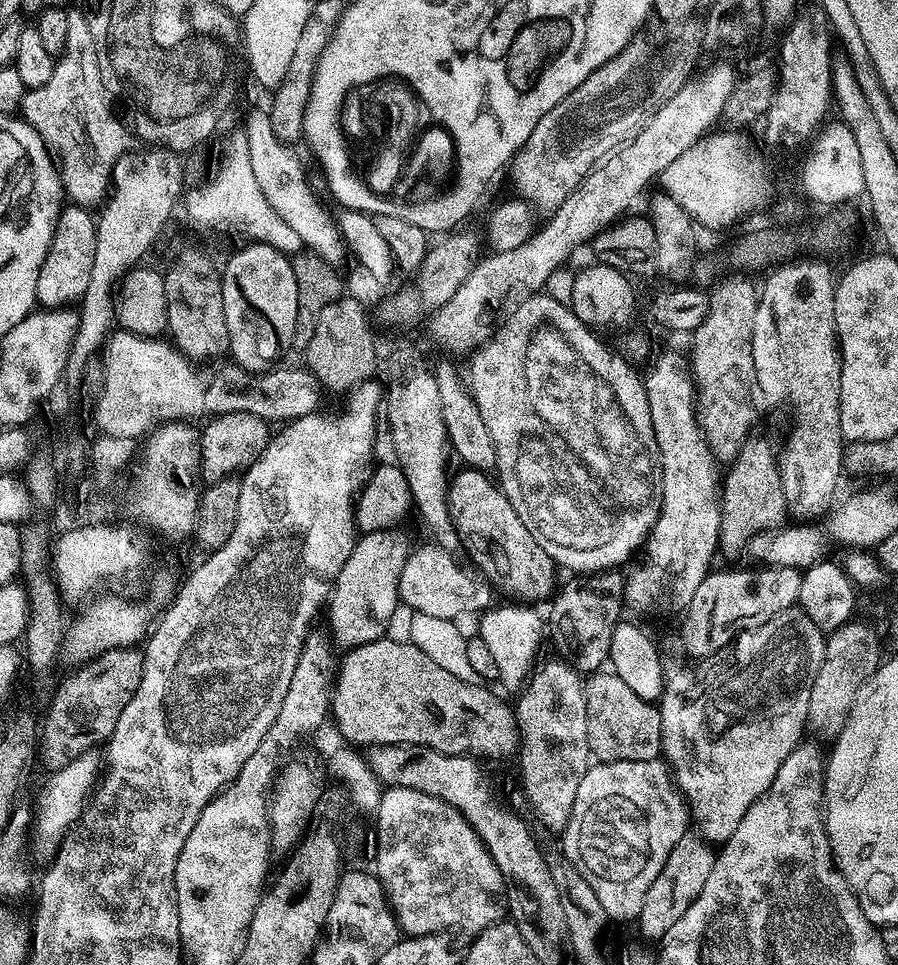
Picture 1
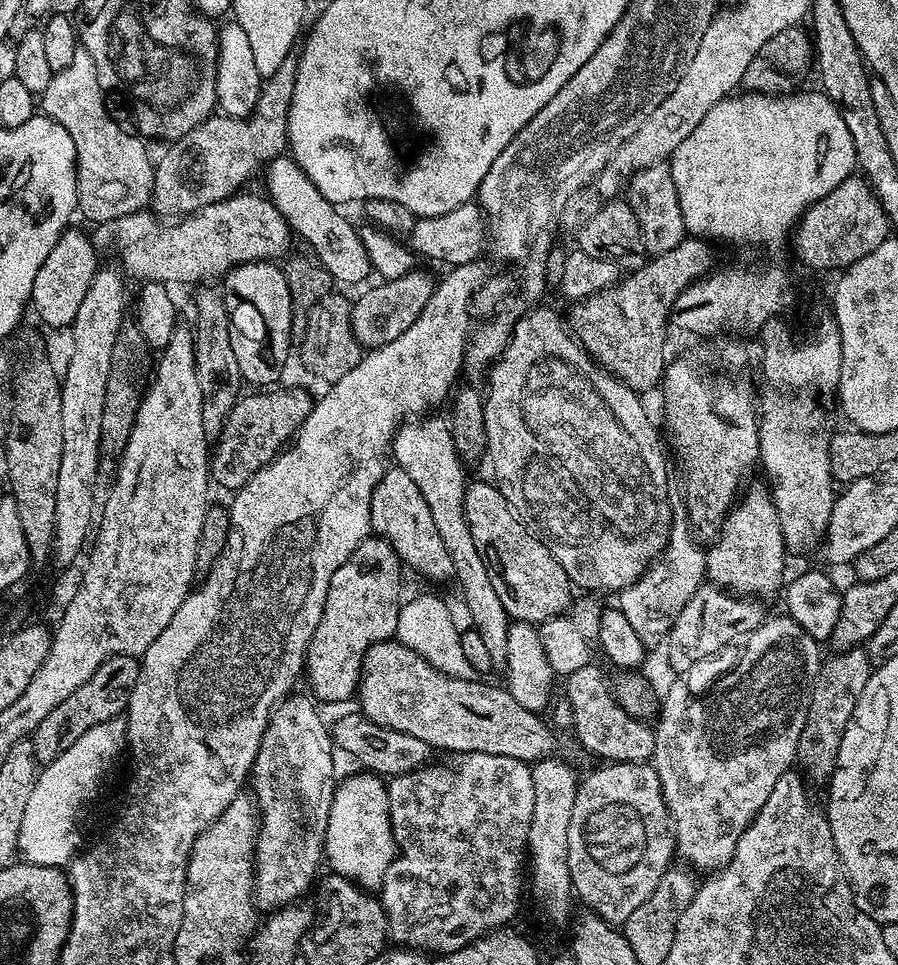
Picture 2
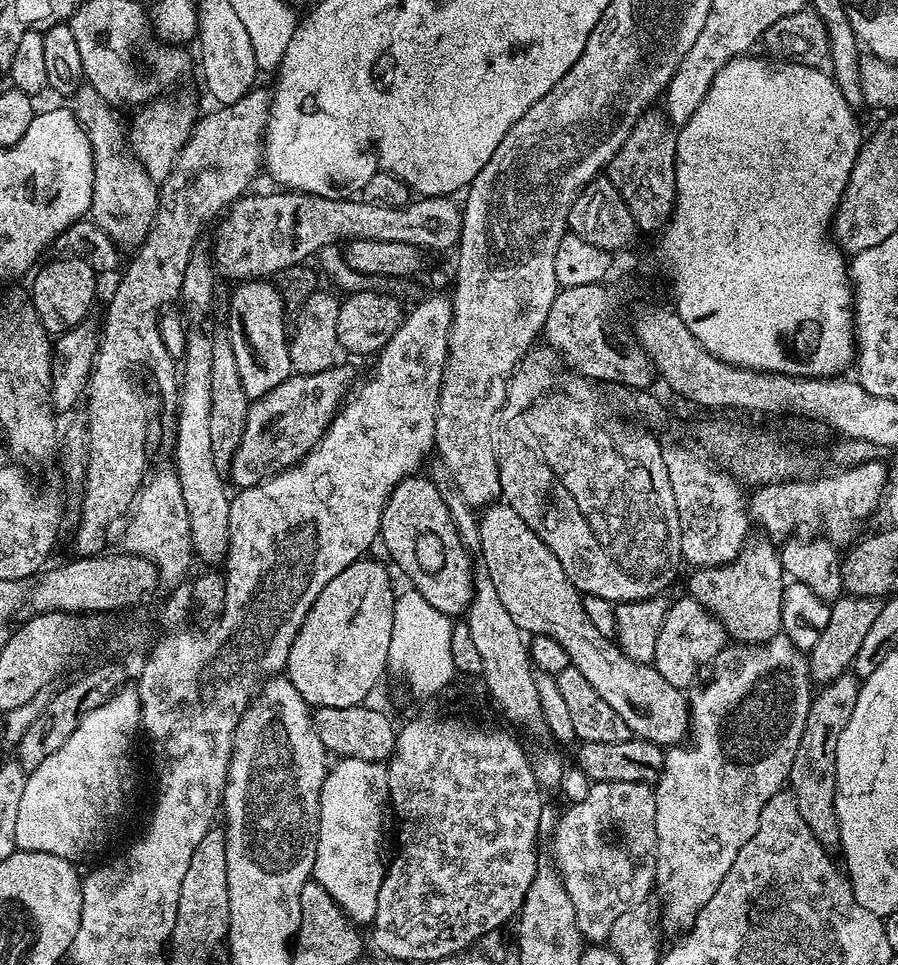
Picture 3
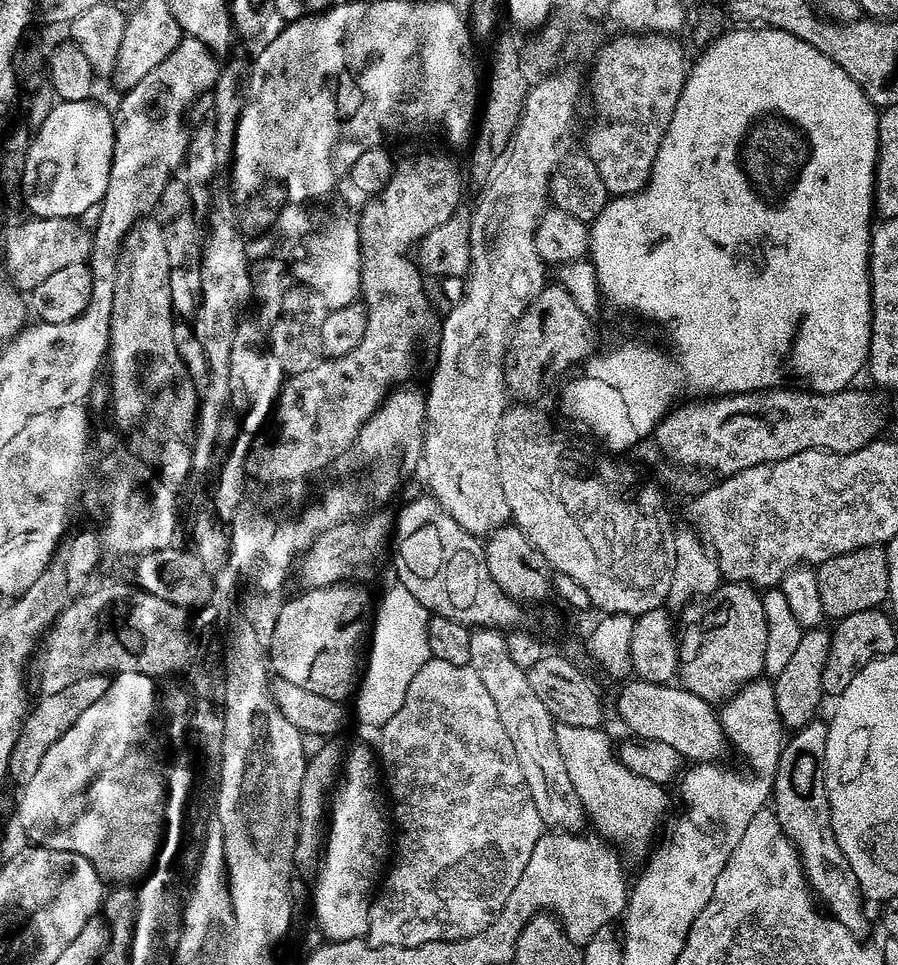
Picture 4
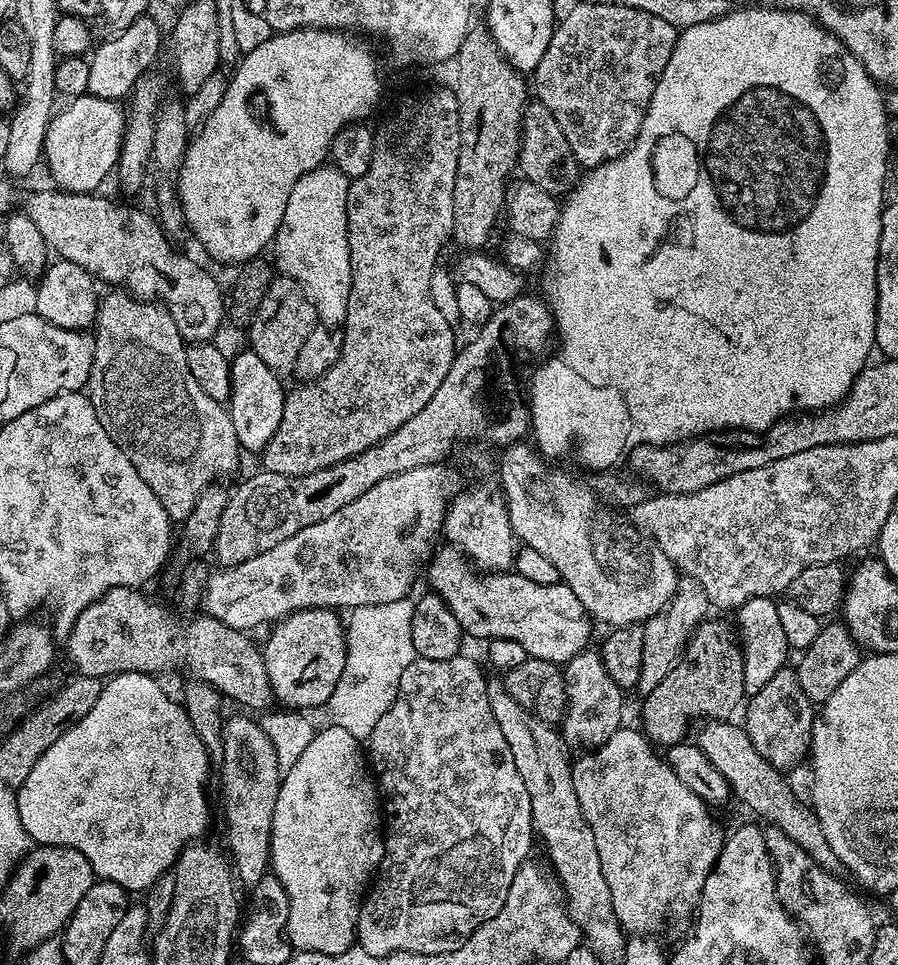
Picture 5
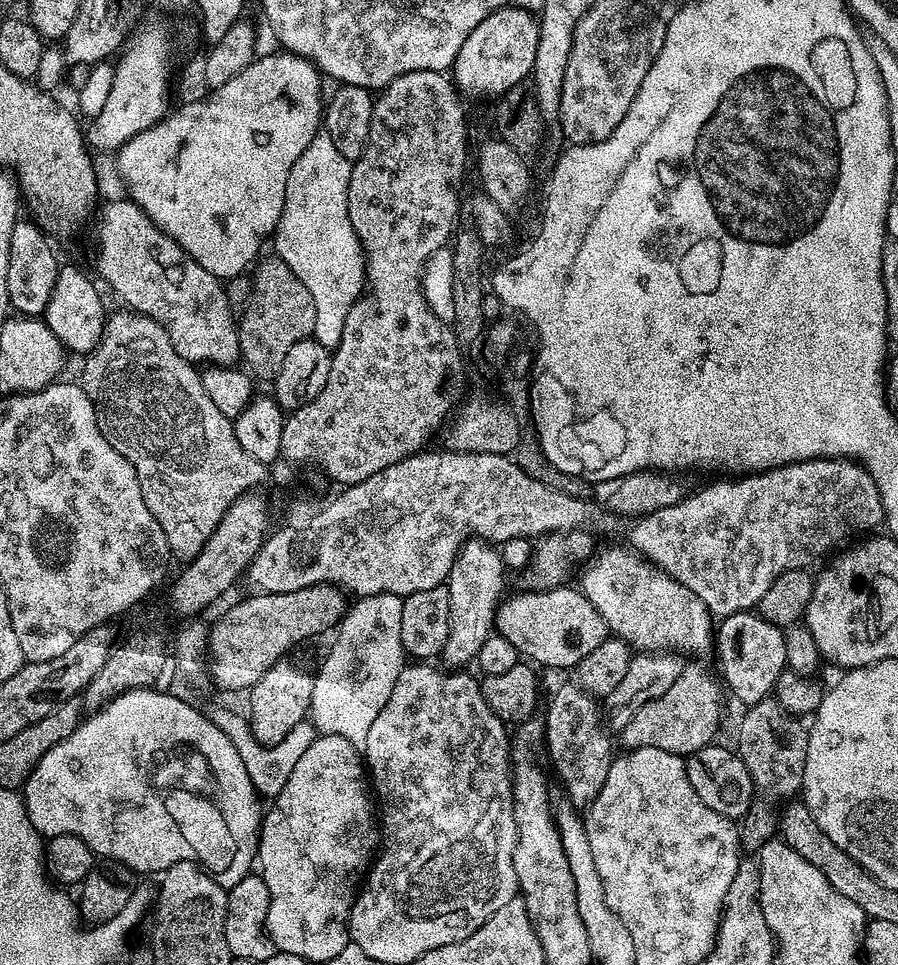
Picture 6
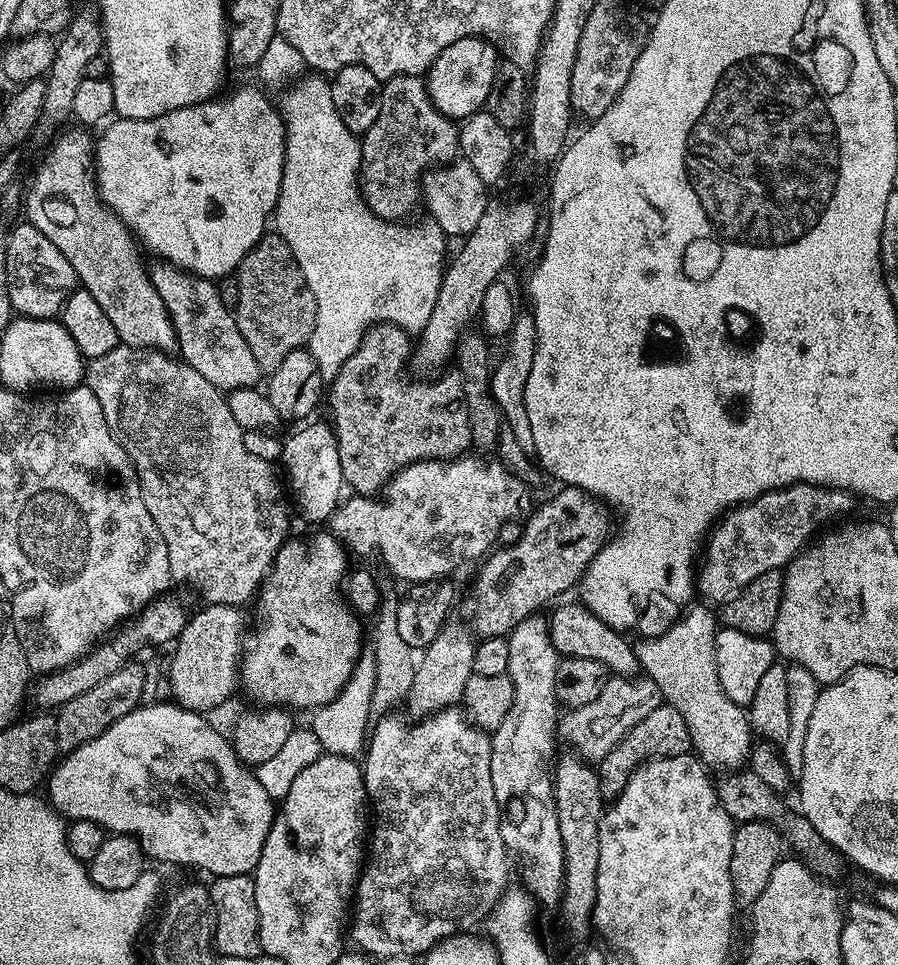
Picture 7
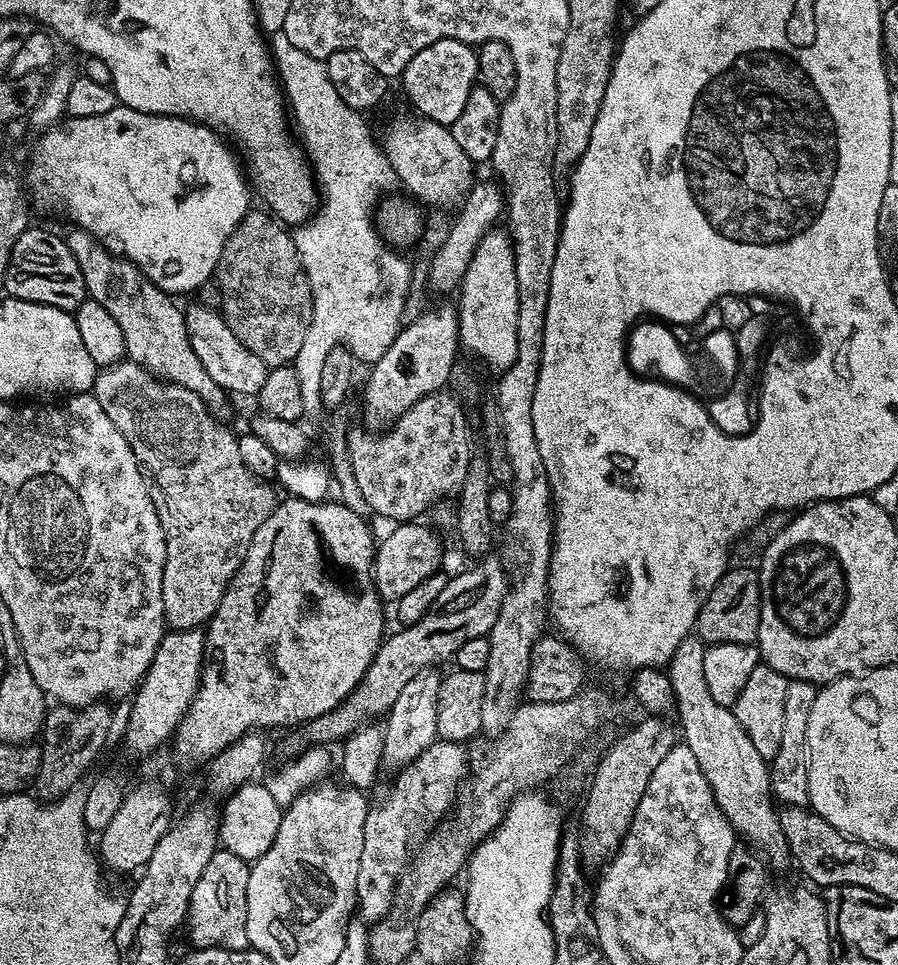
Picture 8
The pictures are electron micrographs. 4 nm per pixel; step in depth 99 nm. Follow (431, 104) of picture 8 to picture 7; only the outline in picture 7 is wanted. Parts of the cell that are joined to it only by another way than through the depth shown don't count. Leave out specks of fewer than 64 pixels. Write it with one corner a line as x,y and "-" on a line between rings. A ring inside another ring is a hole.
482,36
458,38
434,58
426,73
428,96
444,116
463,122
487,105
498,67
497,45

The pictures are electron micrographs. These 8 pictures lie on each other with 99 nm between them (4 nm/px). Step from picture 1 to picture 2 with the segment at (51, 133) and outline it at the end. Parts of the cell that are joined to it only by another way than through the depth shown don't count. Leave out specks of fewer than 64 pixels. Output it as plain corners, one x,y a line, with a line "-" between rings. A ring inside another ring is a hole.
77,46
74,62
53,75
50,86
46,86
38,100
43,115
58,121
74,142
78,212
93,220
96,226
145,211
152,199
152,183
156,177
153,157
148,157
148,148
144,145
147,143
131,131
123,132
112,121
104,99
106,93
98,82
94,58
90,58
83,46

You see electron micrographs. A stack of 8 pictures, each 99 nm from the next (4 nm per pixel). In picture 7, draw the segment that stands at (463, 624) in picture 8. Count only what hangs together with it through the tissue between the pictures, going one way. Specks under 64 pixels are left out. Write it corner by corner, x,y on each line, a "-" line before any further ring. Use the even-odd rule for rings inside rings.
564,486
559,490
561,492
554,493
536,513
533,511
523,521
518,542
489,551
479,565
474,627
477,637
507,637
518,622
539,609
536,608
539,604
551,605
555,596
571,588
573,591
588,569
588,563
598,554
600,547
608,543
609,509
581,488

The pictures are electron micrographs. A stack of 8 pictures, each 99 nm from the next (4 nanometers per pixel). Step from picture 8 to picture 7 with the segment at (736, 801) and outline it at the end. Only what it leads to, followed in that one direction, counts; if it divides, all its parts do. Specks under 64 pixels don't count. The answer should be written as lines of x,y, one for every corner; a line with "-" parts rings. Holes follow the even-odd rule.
692,606
675,620
660,636
641,639
635,645
636,657
643,675
652,679
658,686
663,703
678,710
690,730
692,748
695,755
704,761
709,769
740,770
749,763
754,747
754,733
745,709
739,708
730,698
726,698
726,690
722,690
722,682
718,682
718,666
714,662
714,642
718,631
718,620
713,609

